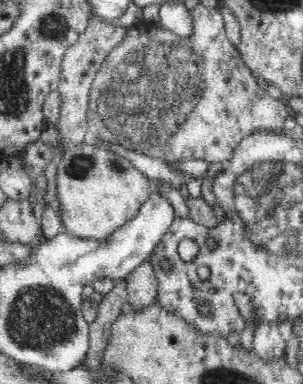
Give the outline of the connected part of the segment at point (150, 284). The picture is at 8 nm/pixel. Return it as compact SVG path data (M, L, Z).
M147 259L126 280L127 309L132 309L132 313L142 313L155 304L159 285Z

